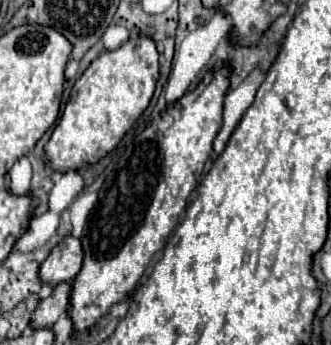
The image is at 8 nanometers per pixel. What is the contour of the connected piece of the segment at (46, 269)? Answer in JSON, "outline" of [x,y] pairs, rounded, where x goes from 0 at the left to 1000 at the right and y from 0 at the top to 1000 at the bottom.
{"outline":[[[196,687],[184,704],[166,710],[166,722],[142,739],[142,751],[124,762],[118,809],[124,820],[172,826],[172,820],[215,820],[245,780],[251,762],[251,728],[245,699],[227,687]]]}

